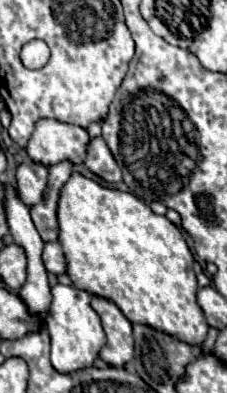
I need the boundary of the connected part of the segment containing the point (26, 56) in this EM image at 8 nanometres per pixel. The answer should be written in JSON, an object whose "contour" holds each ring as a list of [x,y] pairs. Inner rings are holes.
{"contour":[[[32,40],[24,44],[24,48],[20,50],[20,60],[26,68],[42,68],[48,62],[48,58],[50,58],[50,50],[42,40]]]}

